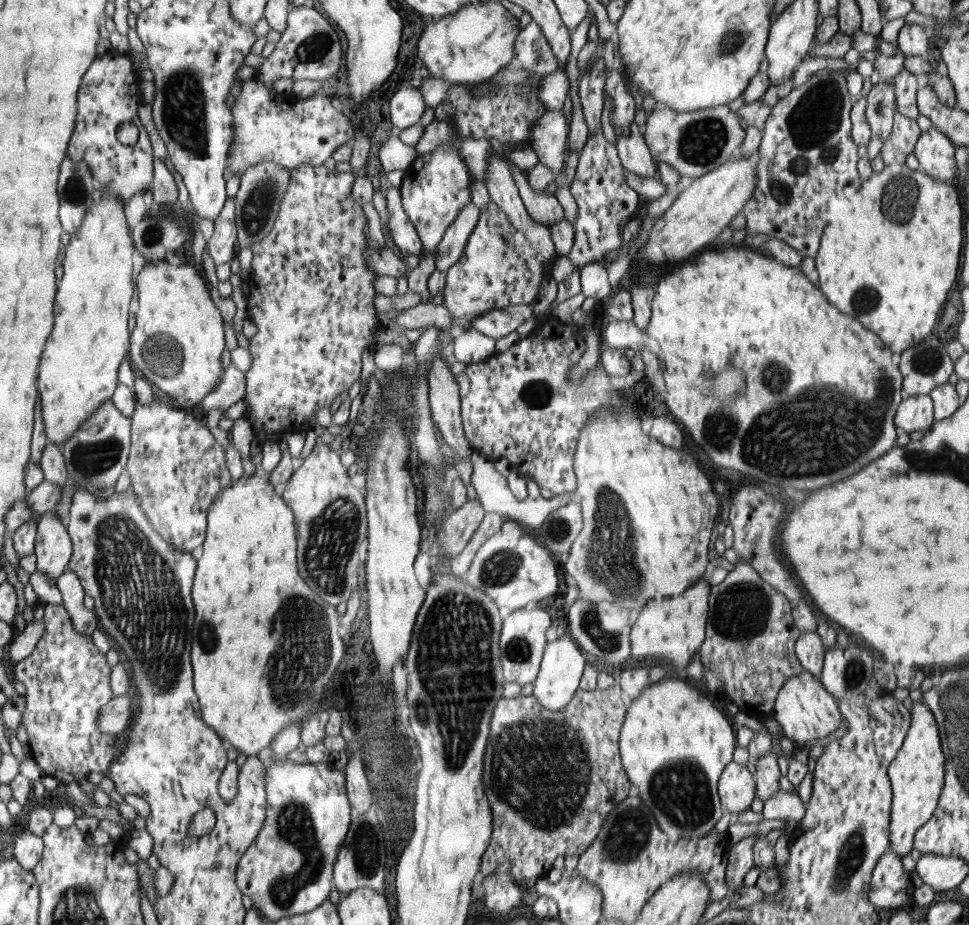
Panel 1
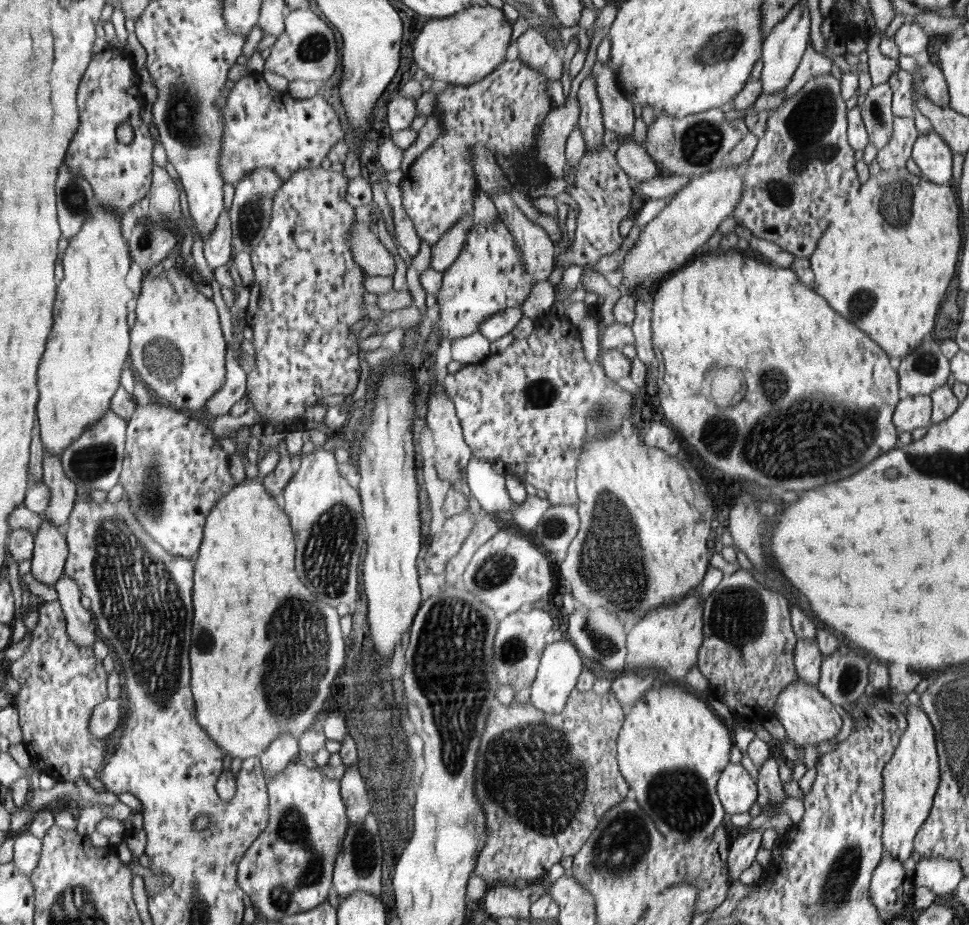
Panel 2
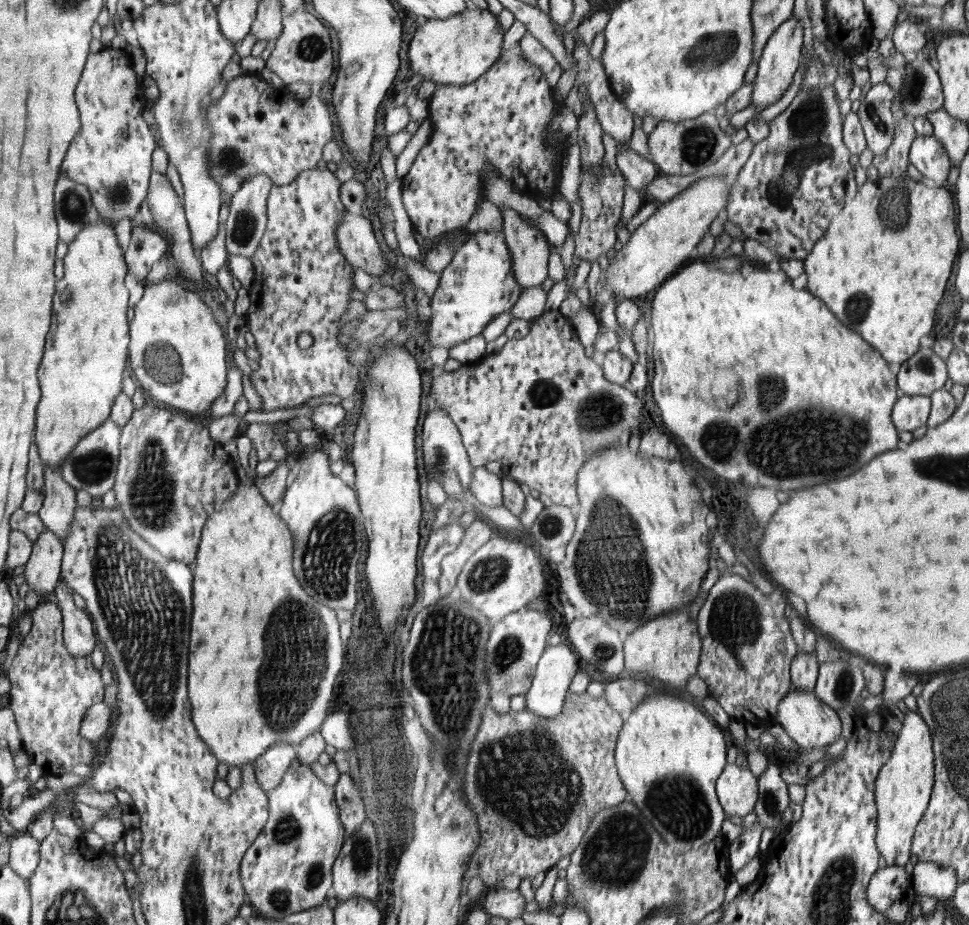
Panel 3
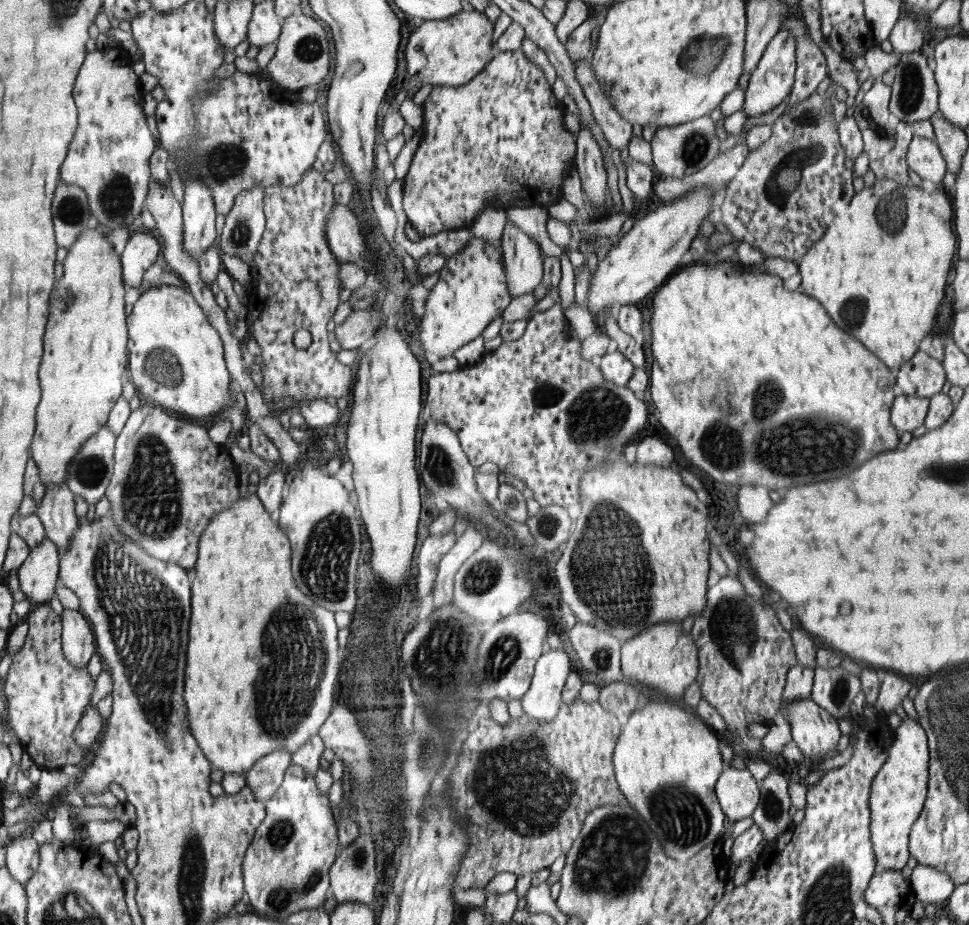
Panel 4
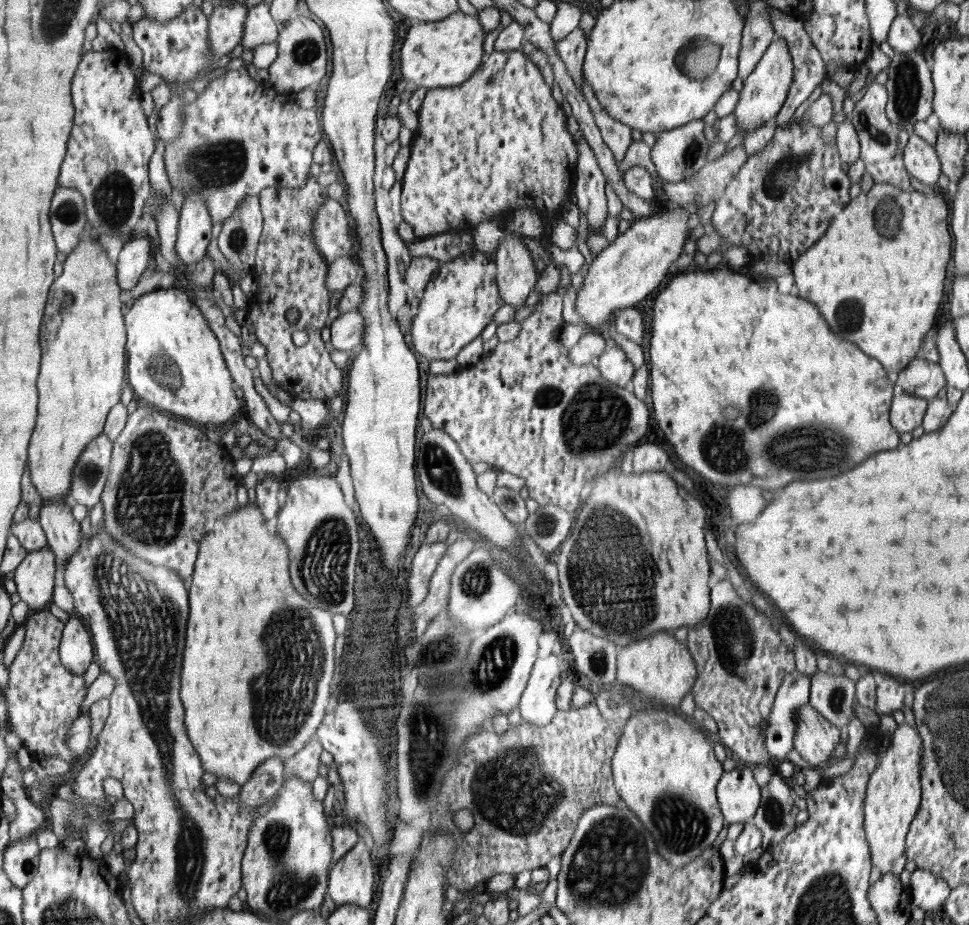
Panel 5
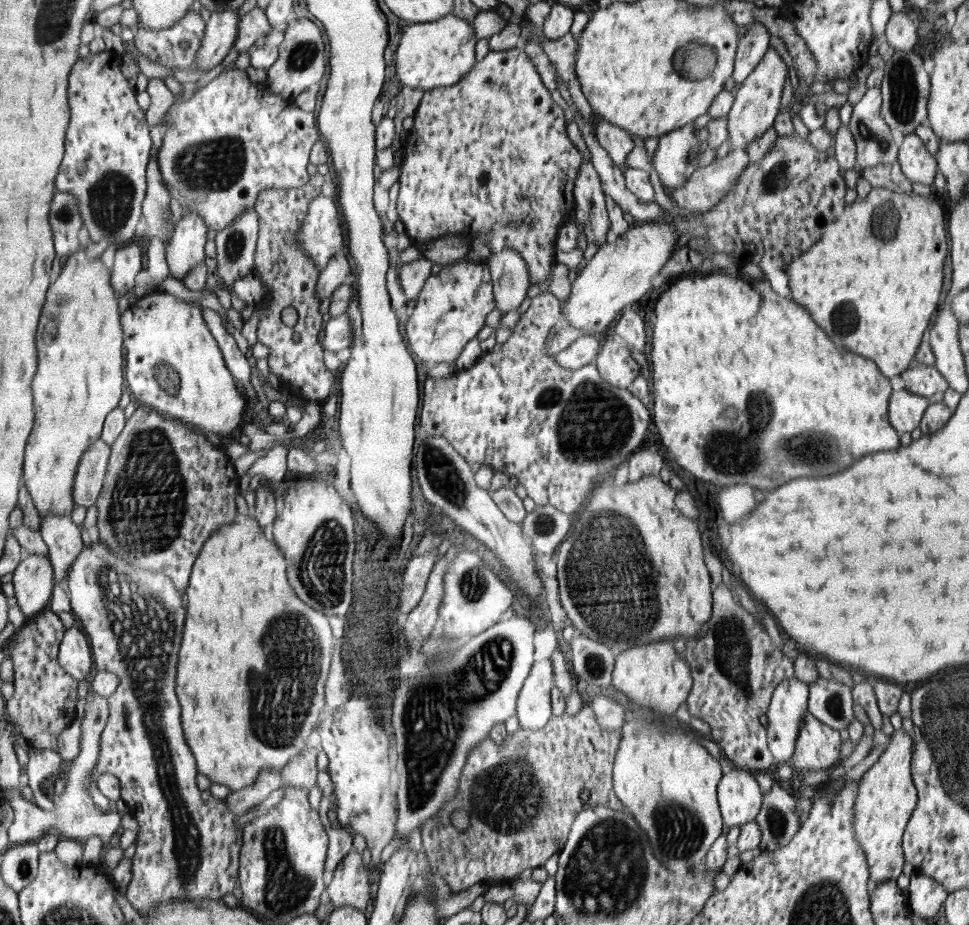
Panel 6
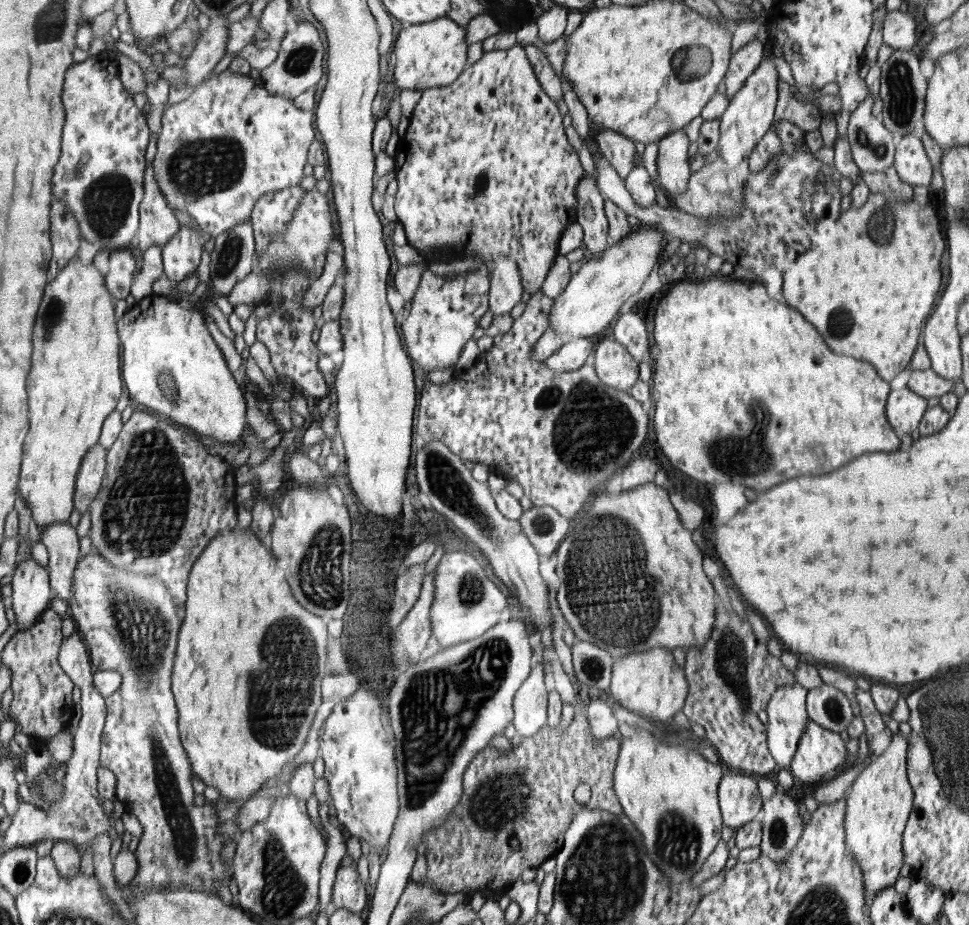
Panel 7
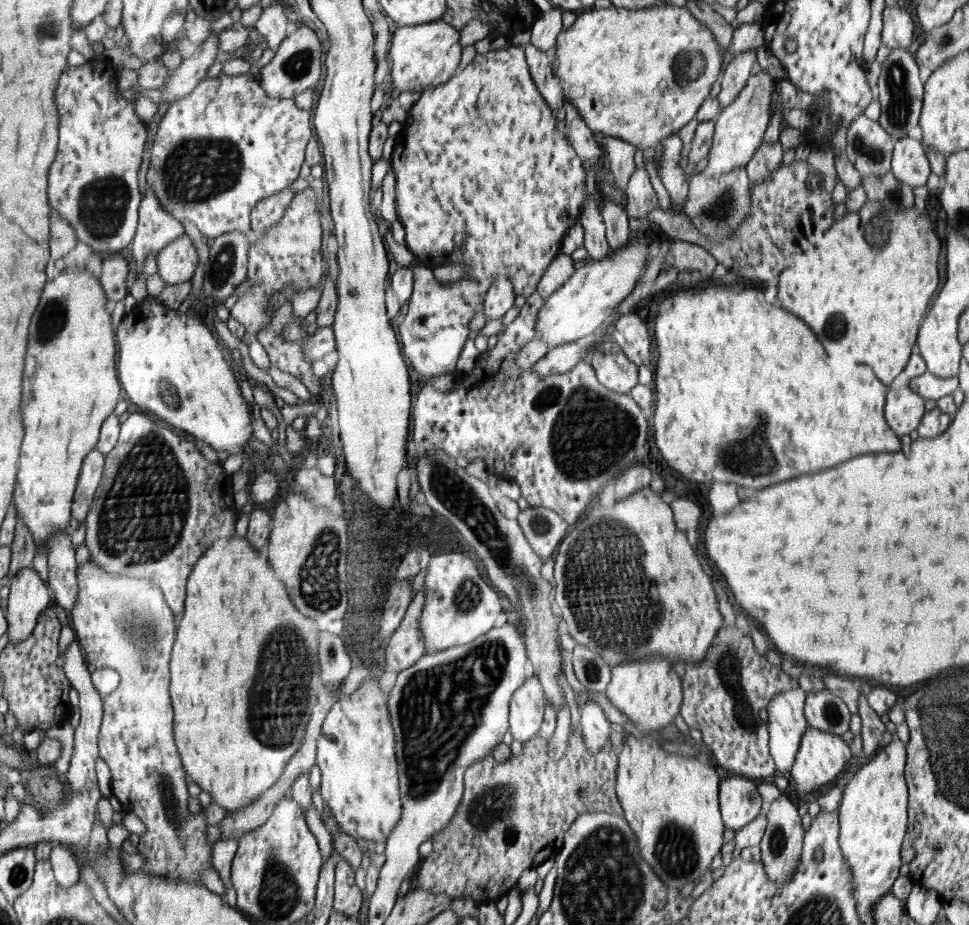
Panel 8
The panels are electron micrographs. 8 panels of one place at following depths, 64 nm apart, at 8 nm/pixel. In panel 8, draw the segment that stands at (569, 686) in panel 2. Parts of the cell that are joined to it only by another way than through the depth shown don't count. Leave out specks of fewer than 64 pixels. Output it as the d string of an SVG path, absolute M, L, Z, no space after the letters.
M538 676L529 680L513 695L510 703L509 731L518 745L528 743L543 724L546 696Z

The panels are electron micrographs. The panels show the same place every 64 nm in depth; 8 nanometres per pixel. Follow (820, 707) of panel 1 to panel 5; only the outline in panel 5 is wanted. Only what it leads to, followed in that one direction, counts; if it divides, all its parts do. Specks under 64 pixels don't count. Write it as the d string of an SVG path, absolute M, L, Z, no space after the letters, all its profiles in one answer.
M804 704L797 713L796 735L794 738L794 748L810 766L817 770L830 763L833 763L833 752L840 744L841 733L838 728L830 725L816 710L810 707L810 704Z

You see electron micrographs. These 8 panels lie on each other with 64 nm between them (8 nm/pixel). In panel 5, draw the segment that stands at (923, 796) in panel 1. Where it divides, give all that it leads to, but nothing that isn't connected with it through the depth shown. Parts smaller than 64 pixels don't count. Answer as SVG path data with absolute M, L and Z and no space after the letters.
M906 723L896 726L887 734L890 737L888 750L880 757L874 772L867 781L864 797L864 836L870 850L872 866L878 874L896 874L899 876L906 864L906 833L914 815L918 812L922 791L920 787L921 739L918 730Z

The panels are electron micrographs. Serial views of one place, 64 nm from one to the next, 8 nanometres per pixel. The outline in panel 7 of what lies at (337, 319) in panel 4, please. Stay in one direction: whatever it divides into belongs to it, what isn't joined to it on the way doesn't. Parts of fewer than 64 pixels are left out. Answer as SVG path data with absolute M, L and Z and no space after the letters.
M333 240L329 244L324 272L318 279L313 280L306 290L301 299L301 308L314 311L315 308L322 305L329 288L334 284L334 280L338 276L343 276L344 273L343 247L339 240Z

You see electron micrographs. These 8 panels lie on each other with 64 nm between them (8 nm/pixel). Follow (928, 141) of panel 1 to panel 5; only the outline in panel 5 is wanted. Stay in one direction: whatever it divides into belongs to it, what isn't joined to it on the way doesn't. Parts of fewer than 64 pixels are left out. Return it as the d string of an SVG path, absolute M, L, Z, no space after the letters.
M910 132L908 143L904 145L904 166L909 176L914 176L923 184L937 186L942 173L935 146L930 146L914 132Z

